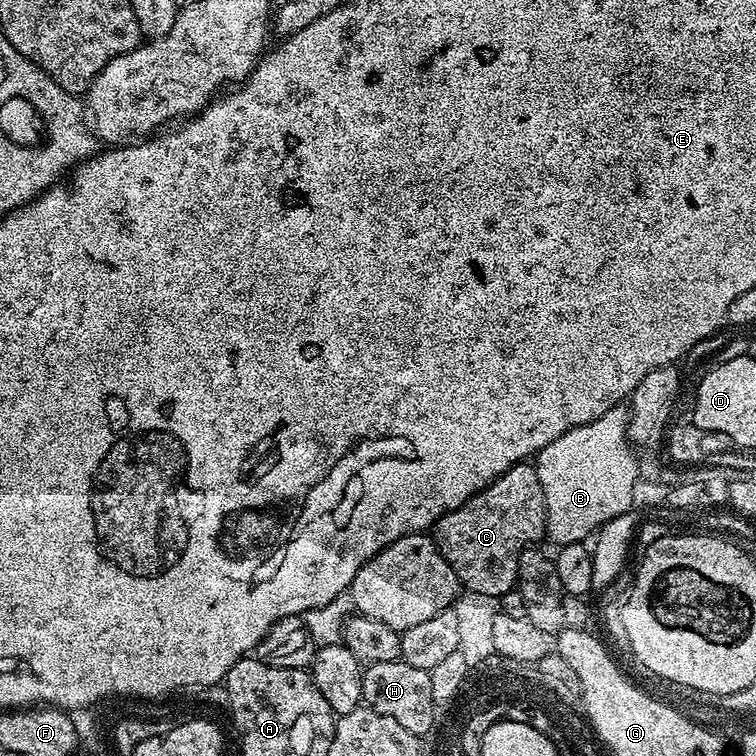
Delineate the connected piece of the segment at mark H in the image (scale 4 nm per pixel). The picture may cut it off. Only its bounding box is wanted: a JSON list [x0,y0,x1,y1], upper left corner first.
[362,660,437,736]

